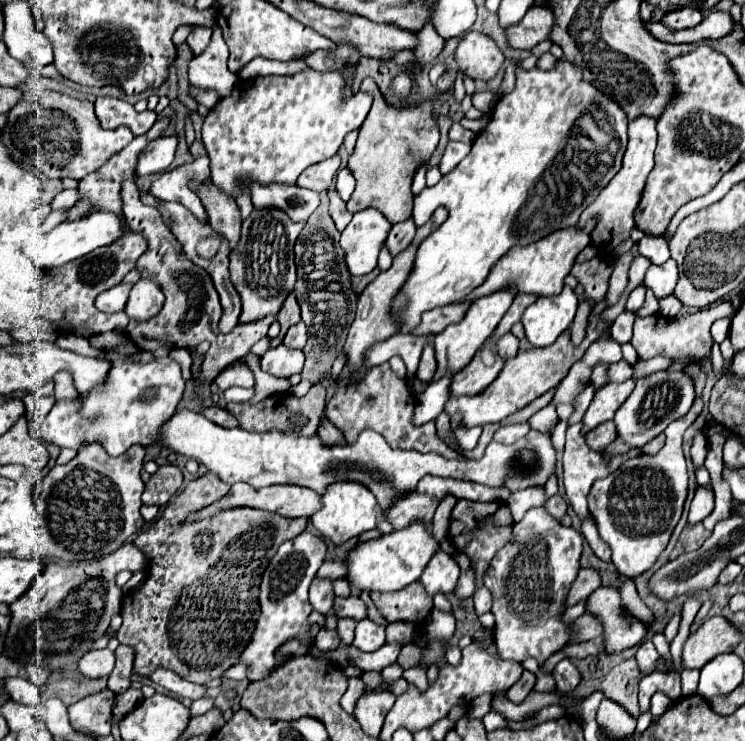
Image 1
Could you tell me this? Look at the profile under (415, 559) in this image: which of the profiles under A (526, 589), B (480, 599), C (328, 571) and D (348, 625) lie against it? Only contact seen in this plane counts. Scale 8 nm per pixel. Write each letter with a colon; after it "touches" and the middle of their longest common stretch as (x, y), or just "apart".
A: apart
B: apart
C: touches (345, 567)
D: apart

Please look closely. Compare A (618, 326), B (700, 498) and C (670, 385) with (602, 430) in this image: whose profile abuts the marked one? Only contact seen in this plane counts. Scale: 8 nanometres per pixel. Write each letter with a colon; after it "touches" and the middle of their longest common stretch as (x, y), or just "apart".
A: apart
B: apart
C: touches (615, 429)

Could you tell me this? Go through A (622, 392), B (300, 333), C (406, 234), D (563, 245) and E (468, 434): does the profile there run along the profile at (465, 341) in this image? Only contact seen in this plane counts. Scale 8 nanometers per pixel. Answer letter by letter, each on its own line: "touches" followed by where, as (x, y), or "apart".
A: apart
B: apart
C: apart
D: touches (497, 291)
E: apart

